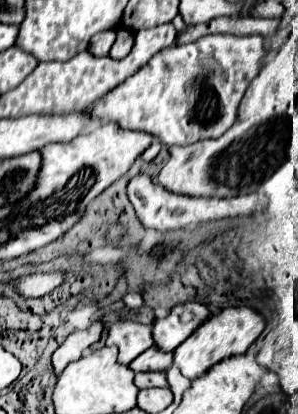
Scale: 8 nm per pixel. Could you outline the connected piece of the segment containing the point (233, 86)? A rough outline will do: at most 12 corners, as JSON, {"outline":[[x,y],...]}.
{"outline":[[261,35],[167,47],[99,99],[101,123],[169,147],[217,139]]}

